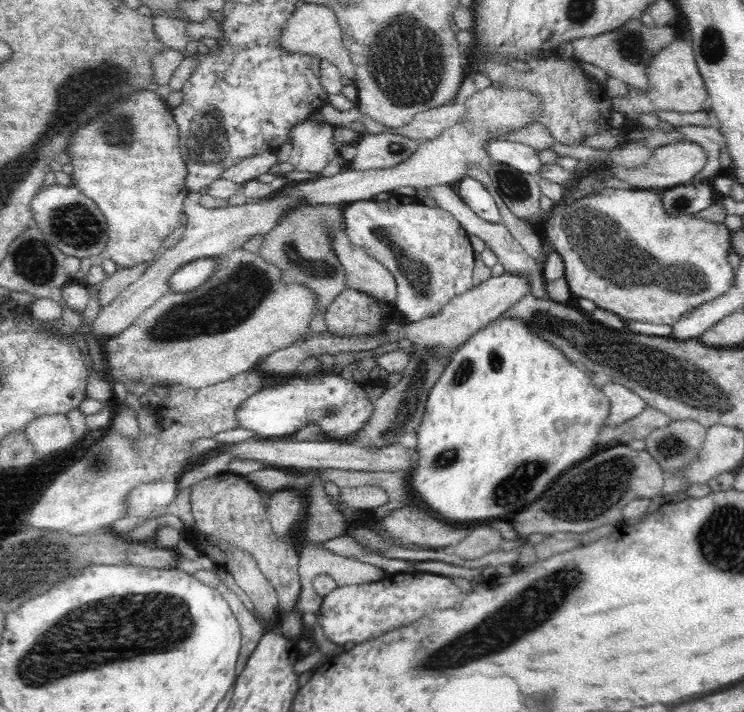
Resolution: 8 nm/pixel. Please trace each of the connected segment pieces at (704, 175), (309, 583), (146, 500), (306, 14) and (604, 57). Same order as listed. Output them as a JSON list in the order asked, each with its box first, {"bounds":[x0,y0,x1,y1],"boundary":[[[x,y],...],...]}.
[{"bounds":[679,125,727,180],"boundary":[[[717,125],[712,127],[679,126],[679,131],[685,134],[685,140],[702,147],[705,164],[694,175],[693,180],[712,179],[718,175],[717,167],[721,162],[721,152],[727,149],[727,140]]]},{"bounds":[297,482,386,614],"boundary":[[[314,482],[314,486],[308,490],[308,516],[306,516],[306,523],[304,525],[304,532],[302,533],[302,544],[300,549],[299,571],[301,576],[302,590],[297,604],[297,611],[303,614],[318,613],[321,609],[325,595],[318,594],[313,585],[313,578],[318,574],[331,574],[339,586],[351,586],[357,584],[371,583],[380,580],[386,575],[384,569],[379,569],[372,564],[360,562],[352,557],[343,557],[334,554],[328,547],[327,542],[333,538],[341,537],[347,534],[347,528],[350,526],[346,518],[336,507],[330,504],[328,495],[324,492],[324,484],[322,482]]]},{"bounds":[127,477,180,516],"boundary":[[[180,477],[166,478],[136,487],[134,495],[131,496],[131,504],[134,504],[134,507],[127,514],[145,516],[155,509],[165,509],[178,496],[179,480]]]},{"bounds":[282,1,354,82],"boundary":[[[305,1],[287,20],[282,39],[287,48],[300,48],[304,52],[319,53],[322,59],[333,63],[342,75],[354,82],[354,63],[351,62],[348,49],[344,46],[343,28],[339,25],[339,17],[331,5],[324,4],[323,1]]]},{"bounds":[572,20,675,88],"boundary":[[[639,20],[626,23],[624,27],[615,31],[597,36],[596,38],[578,38],[572,40],[575,58],[579,63],[590,63],[605,70],[609,75],[614,75],[636,88],[644,88],[644,64],[648,64],[652,52],[658,48],[664,48],[666,44],[674,40],[675,33],[671,27],[657,26],[654,29],[645,27]]]}]

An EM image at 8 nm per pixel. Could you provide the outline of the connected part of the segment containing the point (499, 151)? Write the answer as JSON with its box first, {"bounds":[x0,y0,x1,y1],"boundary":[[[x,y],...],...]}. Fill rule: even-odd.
{"bounds":[490,139,544,177],"boundary":[[[500,139],[492,142],[490,149],[494,164],[508,164],[520,172],[529,172],[538,177],[541,176],[544,164],[540,160],[540,154],[538,154],[540,150],[537,148],[523,142],[510,142],[506,139]]]}

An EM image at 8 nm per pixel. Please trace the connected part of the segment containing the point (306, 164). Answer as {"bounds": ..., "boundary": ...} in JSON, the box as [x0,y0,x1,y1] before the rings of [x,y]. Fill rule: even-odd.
{"bounds":[289,121,338,174],"boundary":[[[304,121],[292,130],[289,162],[295,170],[319,174],[338,153],[334,146],[334,127],[329,123]]]}

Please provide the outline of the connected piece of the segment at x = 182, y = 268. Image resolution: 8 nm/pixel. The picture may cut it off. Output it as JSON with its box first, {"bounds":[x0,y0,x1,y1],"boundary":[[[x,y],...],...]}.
{"bounds":[166,258,213,292],"boundary":[[[211,258],[196,259],[185,261],[178,268],[166,277],[168,287],[174,292],[182,290],[192,290],[194,286],[202,284],[206,278],[213,272],[213,262]]]}

